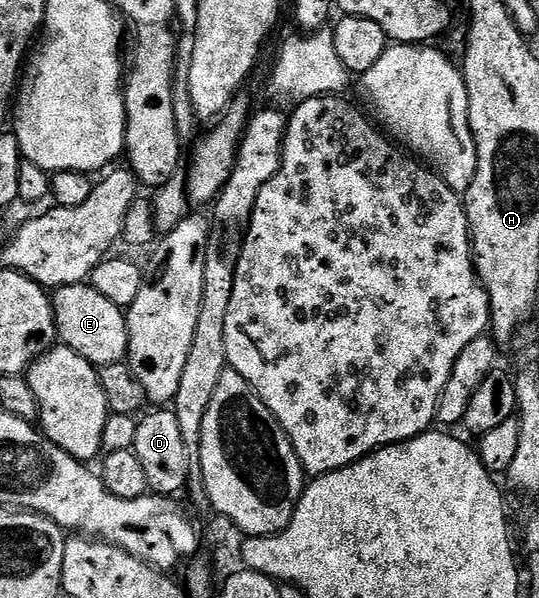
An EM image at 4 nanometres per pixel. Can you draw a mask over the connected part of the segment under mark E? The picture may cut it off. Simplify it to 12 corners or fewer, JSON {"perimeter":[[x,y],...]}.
{"perimeter":[[84,282],[58,287],[57,337],[100,369],[129,354],[126,312]]}

